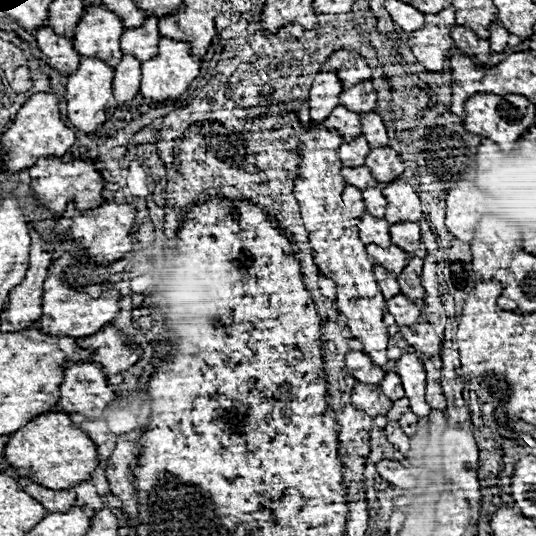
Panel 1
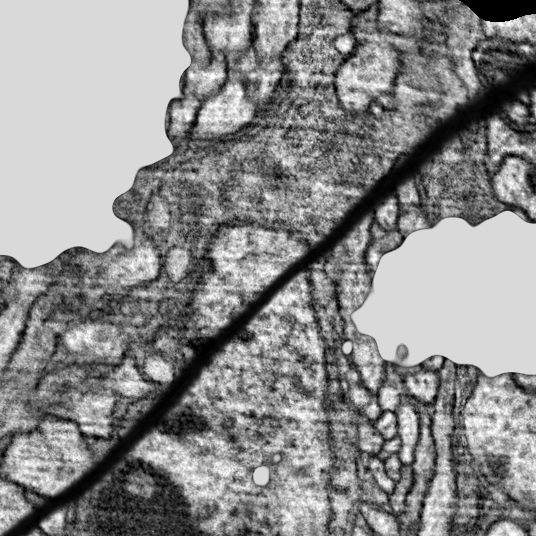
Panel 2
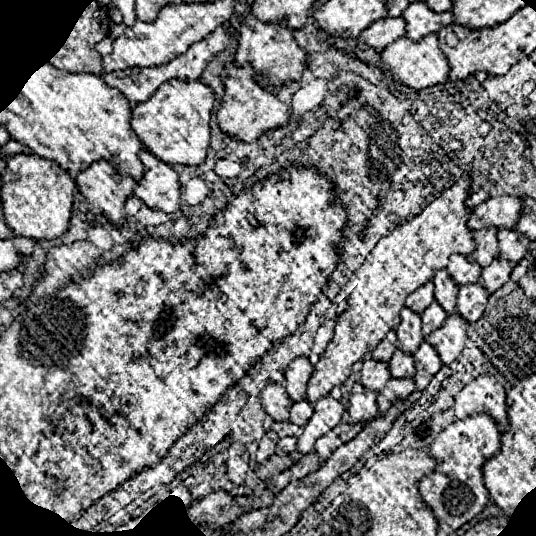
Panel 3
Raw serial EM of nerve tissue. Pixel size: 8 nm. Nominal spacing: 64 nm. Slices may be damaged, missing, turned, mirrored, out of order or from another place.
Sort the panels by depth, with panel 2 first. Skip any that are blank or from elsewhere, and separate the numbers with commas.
2, 1, 3

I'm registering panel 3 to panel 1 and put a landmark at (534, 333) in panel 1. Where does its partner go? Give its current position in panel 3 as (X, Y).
(420, 525)

